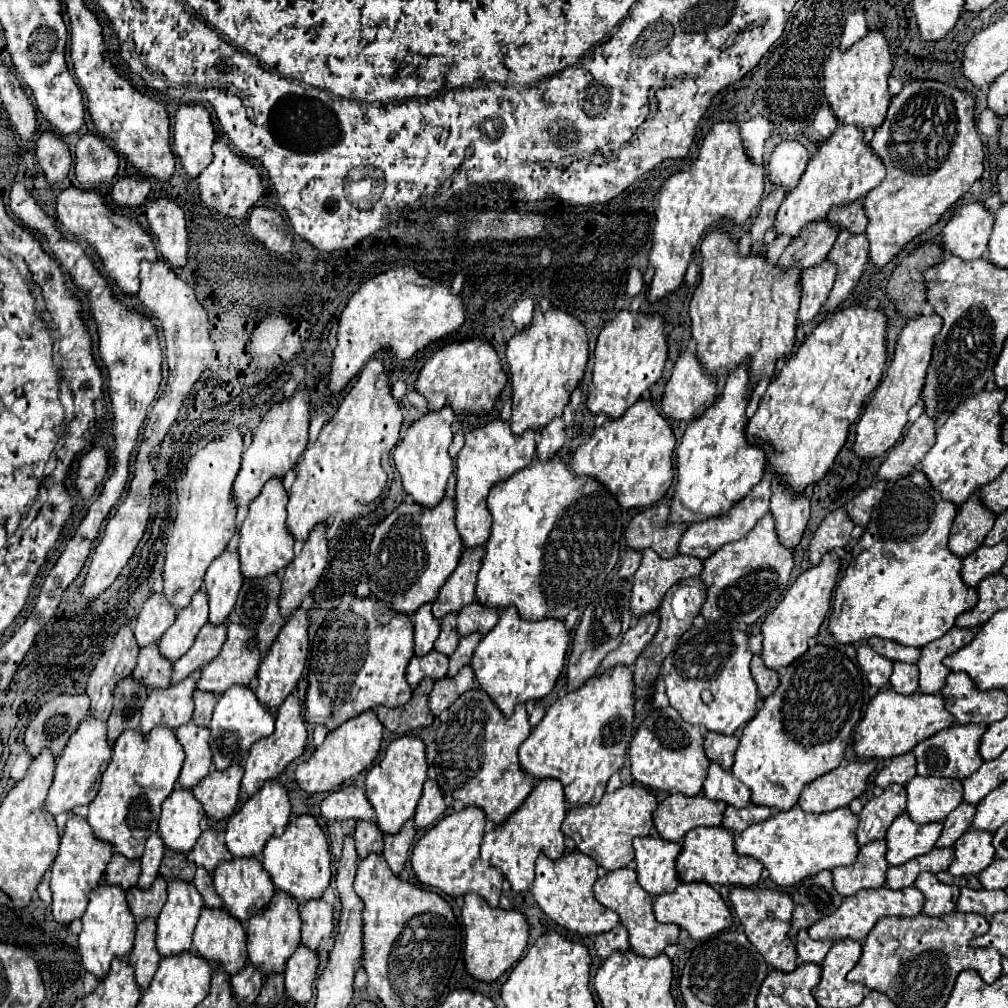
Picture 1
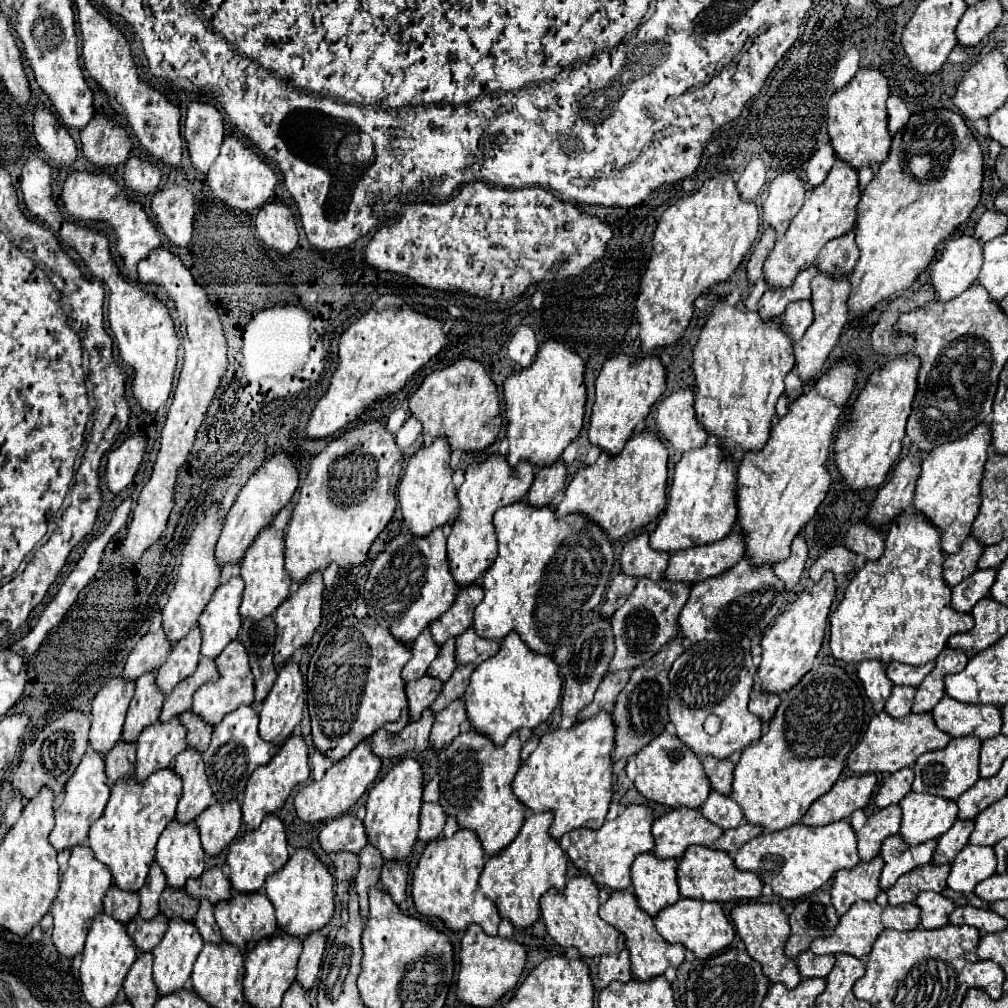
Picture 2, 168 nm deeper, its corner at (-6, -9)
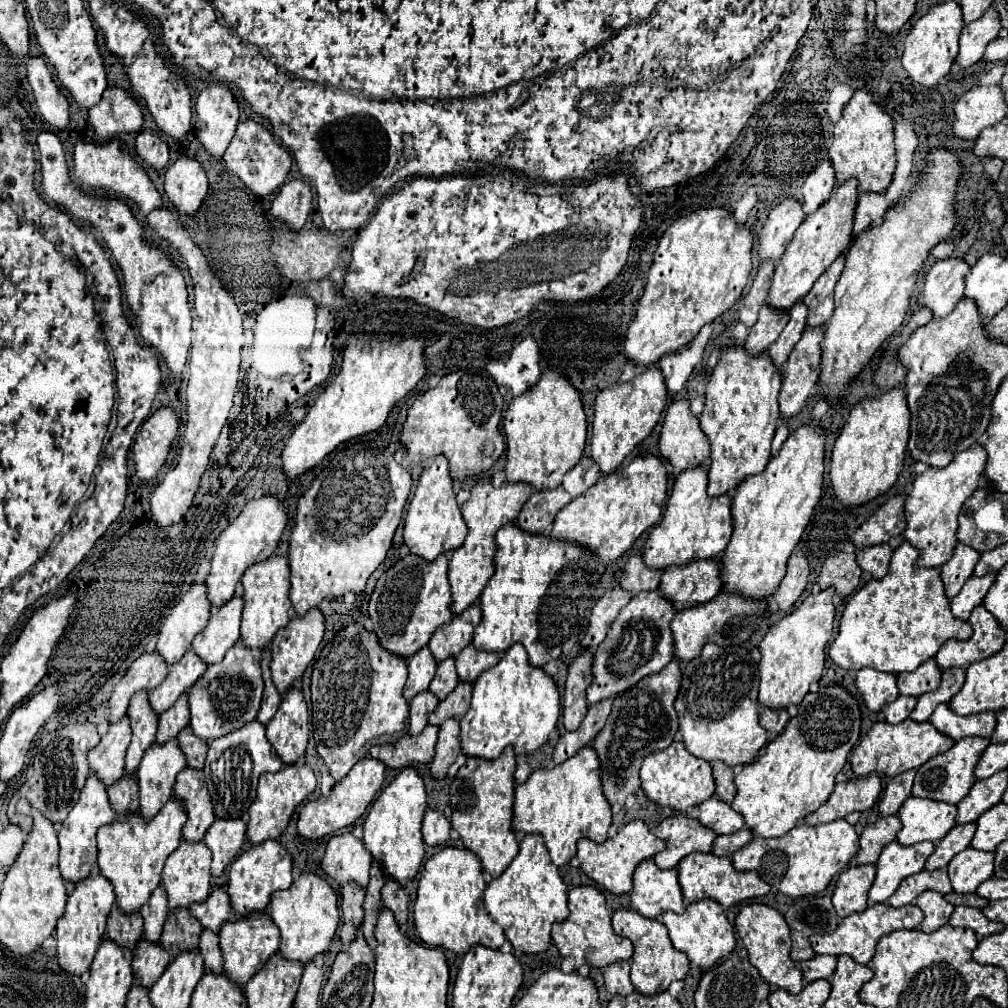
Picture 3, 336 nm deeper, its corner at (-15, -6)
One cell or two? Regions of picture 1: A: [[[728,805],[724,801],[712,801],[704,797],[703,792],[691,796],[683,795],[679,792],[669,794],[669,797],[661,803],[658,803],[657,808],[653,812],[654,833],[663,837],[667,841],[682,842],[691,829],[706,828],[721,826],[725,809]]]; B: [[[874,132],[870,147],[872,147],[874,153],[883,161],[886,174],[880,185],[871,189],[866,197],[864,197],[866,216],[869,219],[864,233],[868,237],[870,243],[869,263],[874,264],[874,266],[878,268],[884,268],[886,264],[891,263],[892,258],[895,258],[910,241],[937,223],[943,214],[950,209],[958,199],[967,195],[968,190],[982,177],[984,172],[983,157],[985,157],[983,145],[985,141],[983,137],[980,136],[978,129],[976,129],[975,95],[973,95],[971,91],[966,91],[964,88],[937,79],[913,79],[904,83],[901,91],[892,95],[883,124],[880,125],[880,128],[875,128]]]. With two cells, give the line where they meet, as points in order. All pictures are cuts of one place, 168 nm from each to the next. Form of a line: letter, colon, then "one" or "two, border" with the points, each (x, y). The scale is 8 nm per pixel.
A: one
B: one

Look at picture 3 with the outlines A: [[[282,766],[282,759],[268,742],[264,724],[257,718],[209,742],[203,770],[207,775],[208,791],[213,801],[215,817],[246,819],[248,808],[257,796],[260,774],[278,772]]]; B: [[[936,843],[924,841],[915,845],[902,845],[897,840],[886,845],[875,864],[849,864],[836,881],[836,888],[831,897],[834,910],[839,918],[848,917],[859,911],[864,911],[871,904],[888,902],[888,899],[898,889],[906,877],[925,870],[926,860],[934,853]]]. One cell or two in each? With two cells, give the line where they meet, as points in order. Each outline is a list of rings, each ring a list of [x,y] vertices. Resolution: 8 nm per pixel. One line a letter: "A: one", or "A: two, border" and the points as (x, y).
A: one
B: two, border (875, 863), (875, 875), (867, 893), (867, 900), (870, 904)

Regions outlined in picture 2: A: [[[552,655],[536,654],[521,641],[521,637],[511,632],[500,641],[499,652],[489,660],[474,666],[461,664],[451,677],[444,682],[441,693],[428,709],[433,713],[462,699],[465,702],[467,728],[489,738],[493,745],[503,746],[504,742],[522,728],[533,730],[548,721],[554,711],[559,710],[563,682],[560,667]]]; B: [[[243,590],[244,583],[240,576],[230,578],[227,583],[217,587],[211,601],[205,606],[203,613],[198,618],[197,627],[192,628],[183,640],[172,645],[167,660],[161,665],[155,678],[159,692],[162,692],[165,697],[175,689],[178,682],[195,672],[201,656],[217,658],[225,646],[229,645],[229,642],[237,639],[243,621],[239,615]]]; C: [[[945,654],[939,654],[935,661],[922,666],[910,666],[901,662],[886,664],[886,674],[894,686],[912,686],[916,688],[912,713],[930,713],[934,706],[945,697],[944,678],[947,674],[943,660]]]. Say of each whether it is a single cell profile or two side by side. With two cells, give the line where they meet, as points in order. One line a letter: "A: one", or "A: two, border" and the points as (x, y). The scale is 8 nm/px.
A: two, border (476, 666), (470, 673), (468, 683), (461, 696), (462, 698)
B: two, border (198, 626), (201, 640), (199, 653), (201, 655)
C: two, border (934, 661), (932, 670), (916, 688)

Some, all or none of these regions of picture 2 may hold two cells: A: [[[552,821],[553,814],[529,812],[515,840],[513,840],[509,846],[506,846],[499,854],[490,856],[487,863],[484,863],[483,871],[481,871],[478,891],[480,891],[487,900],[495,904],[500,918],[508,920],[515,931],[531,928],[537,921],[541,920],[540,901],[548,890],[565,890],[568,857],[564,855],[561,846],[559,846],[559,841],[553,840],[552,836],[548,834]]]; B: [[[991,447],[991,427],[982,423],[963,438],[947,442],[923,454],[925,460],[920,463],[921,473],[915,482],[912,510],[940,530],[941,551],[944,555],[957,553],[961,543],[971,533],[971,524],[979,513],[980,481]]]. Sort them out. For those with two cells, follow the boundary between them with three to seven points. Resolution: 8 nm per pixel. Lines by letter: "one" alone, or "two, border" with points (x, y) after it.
A: one
B: one

